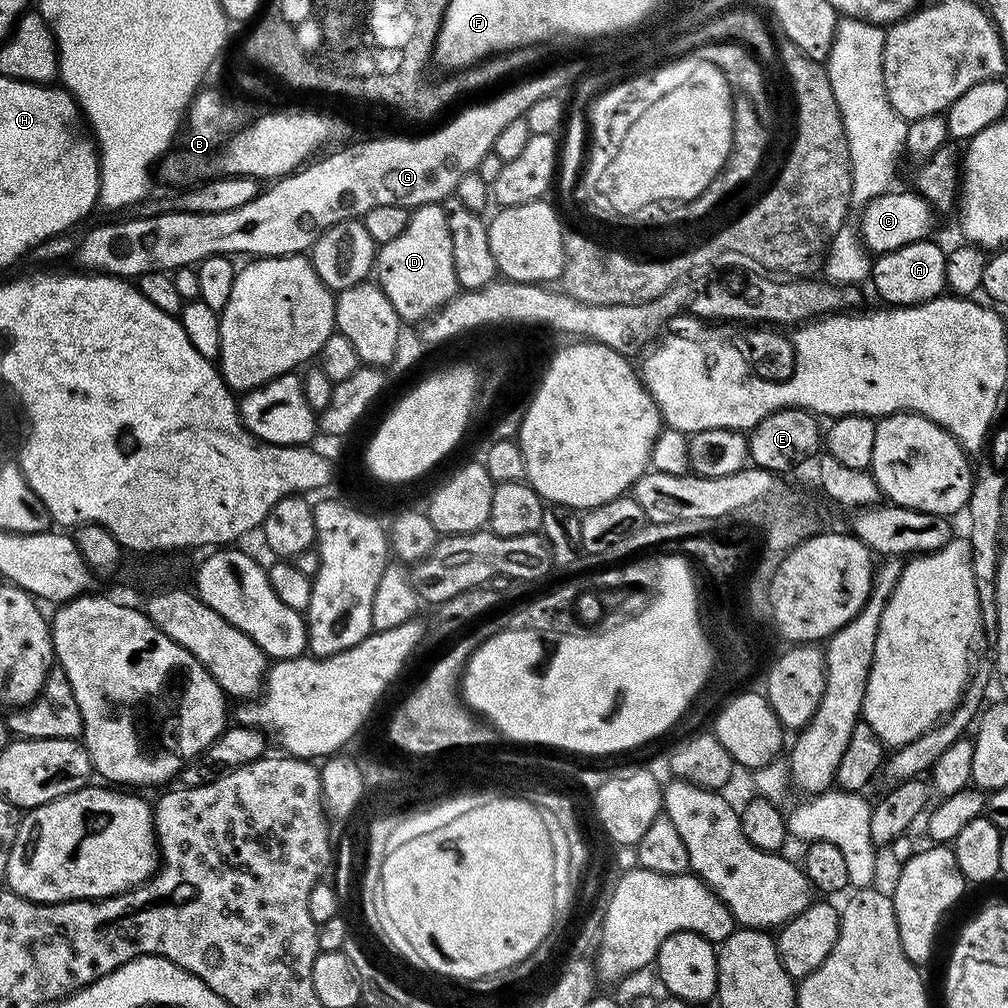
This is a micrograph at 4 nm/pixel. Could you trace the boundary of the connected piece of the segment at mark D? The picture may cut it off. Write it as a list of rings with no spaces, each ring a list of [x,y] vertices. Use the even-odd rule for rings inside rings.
[[[443,203],[422,205],[415,209],[408,217],[404,232],[398,234],[398,238],[379,245],[374,276],[404,322],[427,320],[457,295],[452,235]]]

